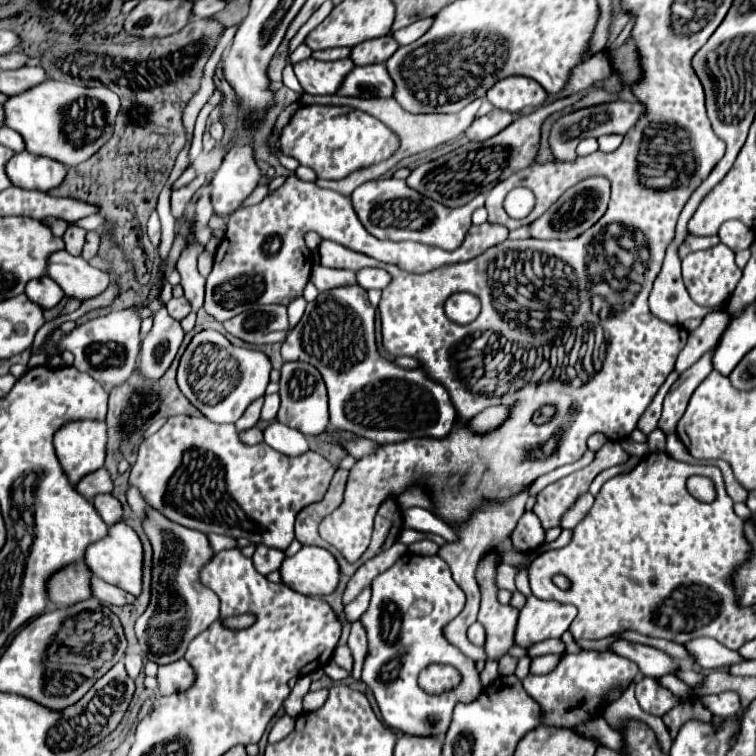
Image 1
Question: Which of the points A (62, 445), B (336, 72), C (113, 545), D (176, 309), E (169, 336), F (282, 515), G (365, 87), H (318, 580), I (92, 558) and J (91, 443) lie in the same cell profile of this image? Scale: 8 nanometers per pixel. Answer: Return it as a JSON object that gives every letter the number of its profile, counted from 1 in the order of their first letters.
{"A":1,"B":2,"C":3,"D":4,"E":5,"F":6,"G":7,"H":8,"I":3,"J":1}

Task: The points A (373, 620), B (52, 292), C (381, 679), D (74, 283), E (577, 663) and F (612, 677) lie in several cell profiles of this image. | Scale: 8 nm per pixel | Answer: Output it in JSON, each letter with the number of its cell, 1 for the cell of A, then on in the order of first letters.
{"A":1,"B":2,"C":1,"D":3,"E":4,"F":4}

